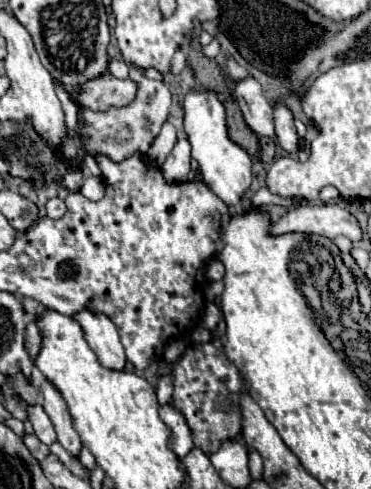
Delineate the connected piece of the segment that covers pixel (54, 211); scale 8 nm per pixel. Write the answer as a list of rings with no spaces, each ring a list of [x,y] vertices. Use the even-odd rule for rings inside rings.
[[[55,197],[55,199],[49,199],[47,201],[47,217],[51,219],[59,219],[65,215],[65,201]]]

